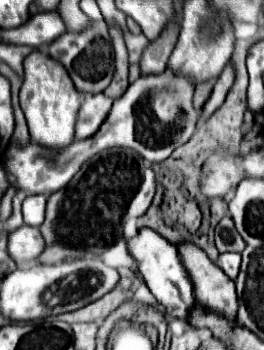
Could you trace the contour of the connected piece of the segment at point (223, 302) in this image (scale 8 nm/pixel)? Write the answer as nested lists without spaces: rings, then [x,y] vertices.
[[[184,244],[184,248],[178,248],[178,252],[184,260],[184,268],[188,268],[188,274],[192,276],[196,302],[210,312],[236,320],[238,296],[234,282],[224,276],[224,272],[194,244]]]

